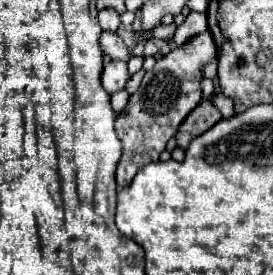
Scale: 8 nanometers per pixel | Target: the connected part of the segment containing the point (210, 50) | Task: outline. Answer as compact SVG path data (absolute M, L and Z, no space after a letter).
M207 31L173 49L145 73L139 89L129 97L127 107L115 119L115 131L123 143L123 155L115 171L117 189L127 187L141 167L159 161L167 141L175 137L183 119L201 103L201 67L213 57L217 57L217 49L211 33Z

